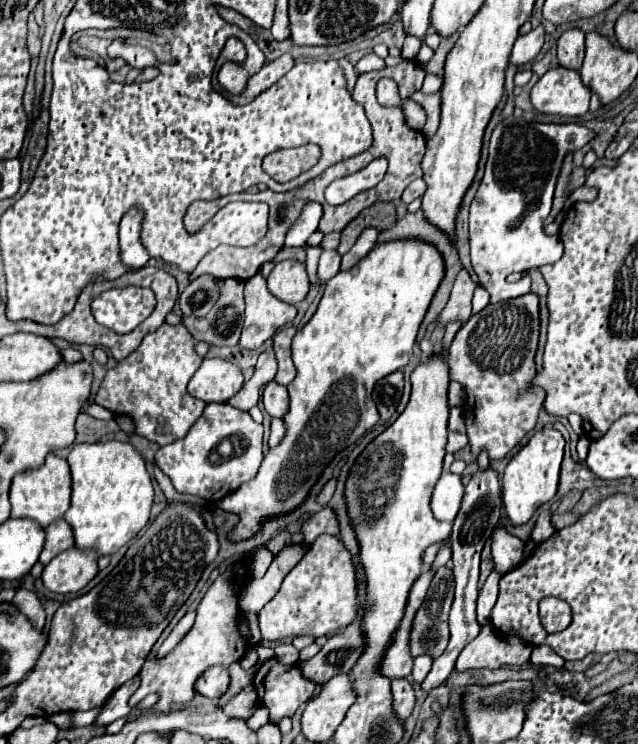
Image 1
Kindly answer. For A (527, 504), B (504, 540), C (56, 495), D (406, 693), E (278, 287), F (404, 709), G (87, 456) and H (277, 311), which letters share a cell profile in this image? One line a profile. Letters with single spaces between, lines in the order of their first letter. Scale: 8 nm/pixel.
A
B
C
D F
E
G
H

